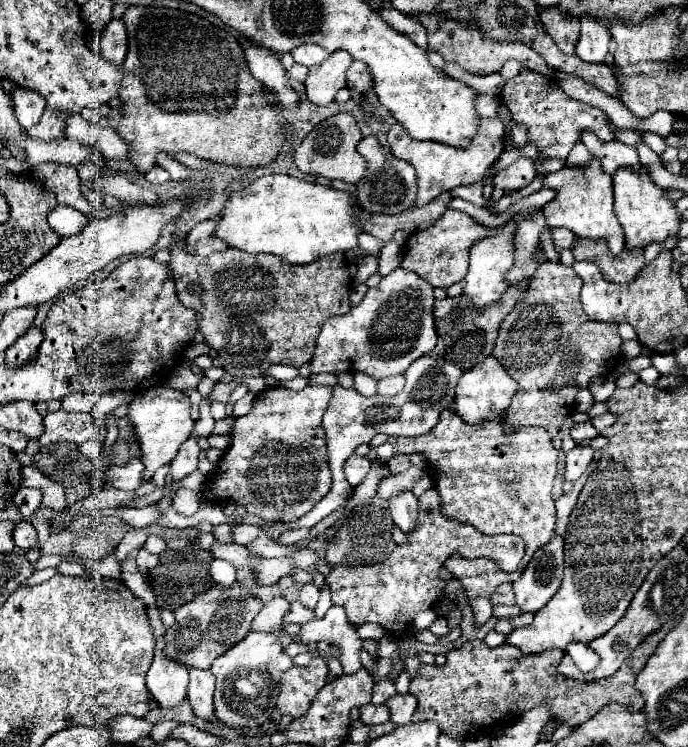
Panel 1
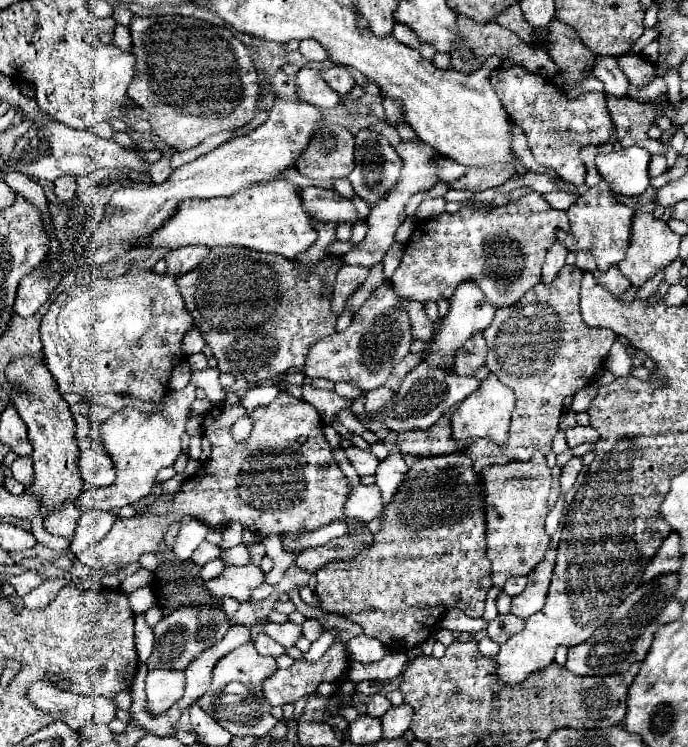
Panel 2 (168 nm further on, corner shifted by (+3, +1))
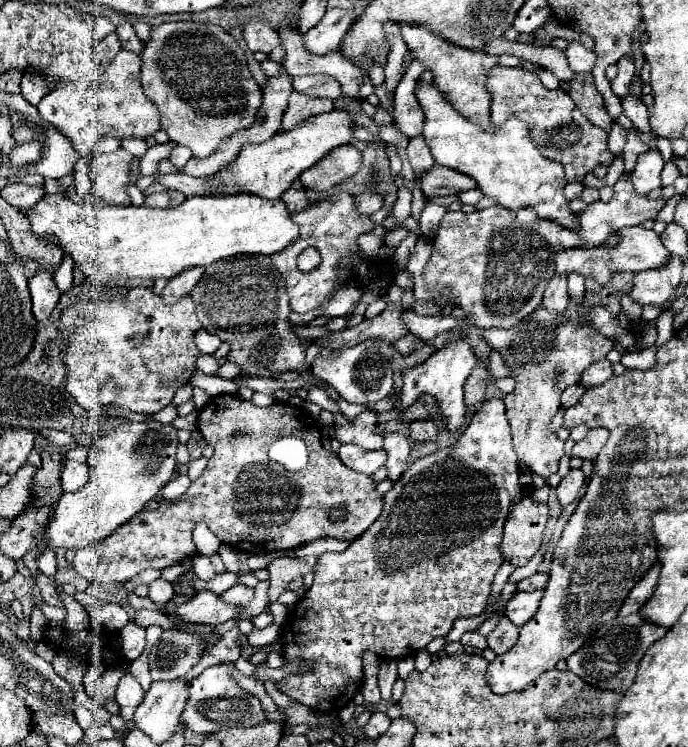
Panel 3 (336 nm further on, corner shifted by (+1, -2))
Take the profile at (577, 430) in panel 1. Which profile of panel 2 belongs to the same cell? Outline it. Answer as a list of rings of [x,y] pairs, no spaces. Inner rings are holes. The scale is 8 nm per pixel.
[[[576,425],[576,427],[566,431],[566,441],[568,441],[570,447],[576,447],[580,443],[596,443],[598,437],[600,437],[598,431],[592,429],[592,427],[580,427],[580,425]]]

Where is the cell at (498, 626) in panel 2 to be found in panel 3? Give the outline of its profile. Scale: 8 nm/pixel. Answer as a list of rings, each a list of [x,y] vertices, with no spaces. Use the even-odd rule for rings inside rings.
[[[502,618],[498,622],[498,626],[488,634],[488,646],[496,654],[504,654],[516,644],[518,632],[520,632],[520,628],[516,624],[512,624],[508,618]]]

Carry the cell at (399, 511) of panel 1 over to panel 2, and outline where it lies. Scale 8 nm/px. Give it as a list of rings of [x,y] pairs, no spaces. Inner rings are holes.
[[[390,451],[384,461],[380,461],[376,469],[376,485],[382,489],[382,501],[384,505],[390,503],[396,495],[396,489],[400,487],[408,467],[404,463],[404,457],[400,451]]]

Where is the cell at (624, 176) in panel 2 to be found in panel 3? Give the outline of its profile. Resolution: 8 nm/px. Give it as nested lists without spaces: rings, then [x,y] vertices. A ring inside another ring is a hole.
[[[646,150],[638,156],[636,168],[626,174],[628,182],[634,186],[634,192],[648,194],[652,188],[660,186],[660,172],[664,168],[662,154],[658,150]]]

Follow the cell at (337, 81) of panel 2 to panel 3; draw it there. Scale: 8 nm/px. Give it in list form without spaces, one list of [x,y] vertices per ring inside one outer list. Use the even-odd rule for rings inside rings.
[[[312,74],[312,76],[296,76],[294,78],[294,90],[304,92],[308,96],[324,96],[338,100],[342,96],[342,86],[326,74]]]

